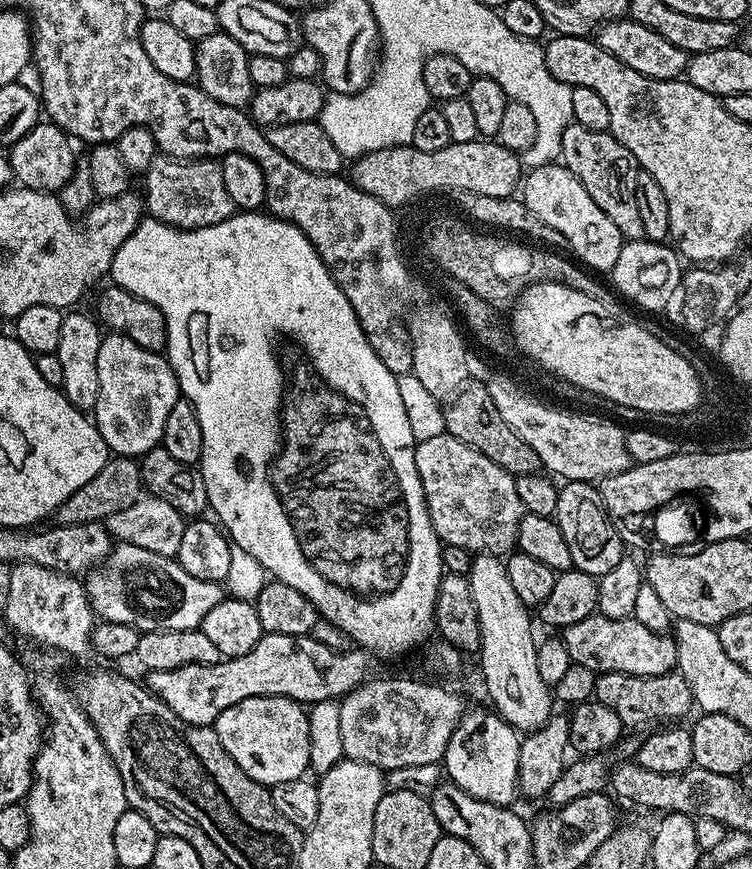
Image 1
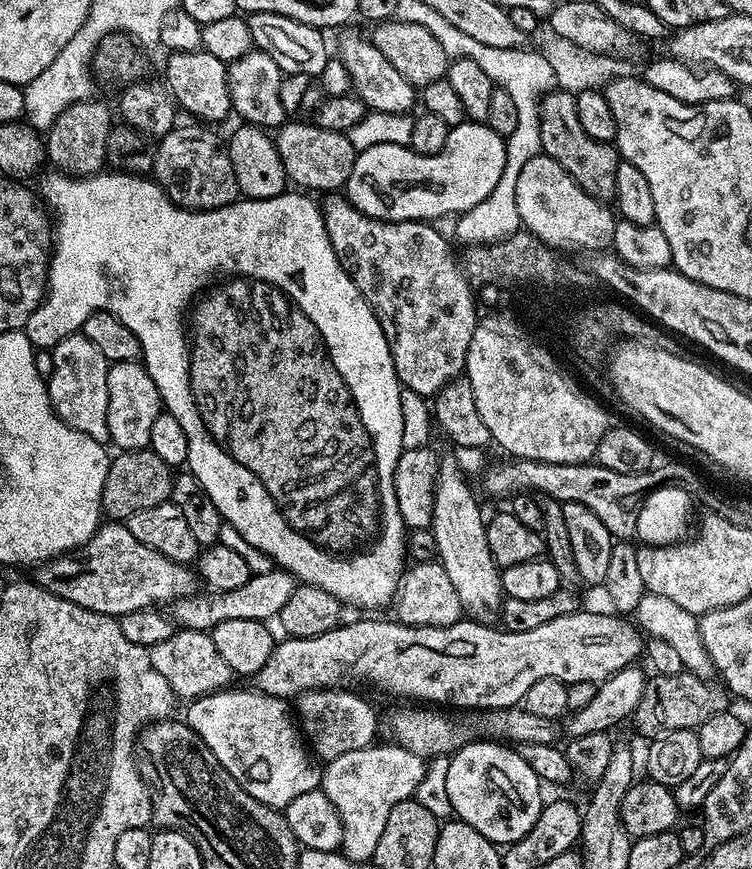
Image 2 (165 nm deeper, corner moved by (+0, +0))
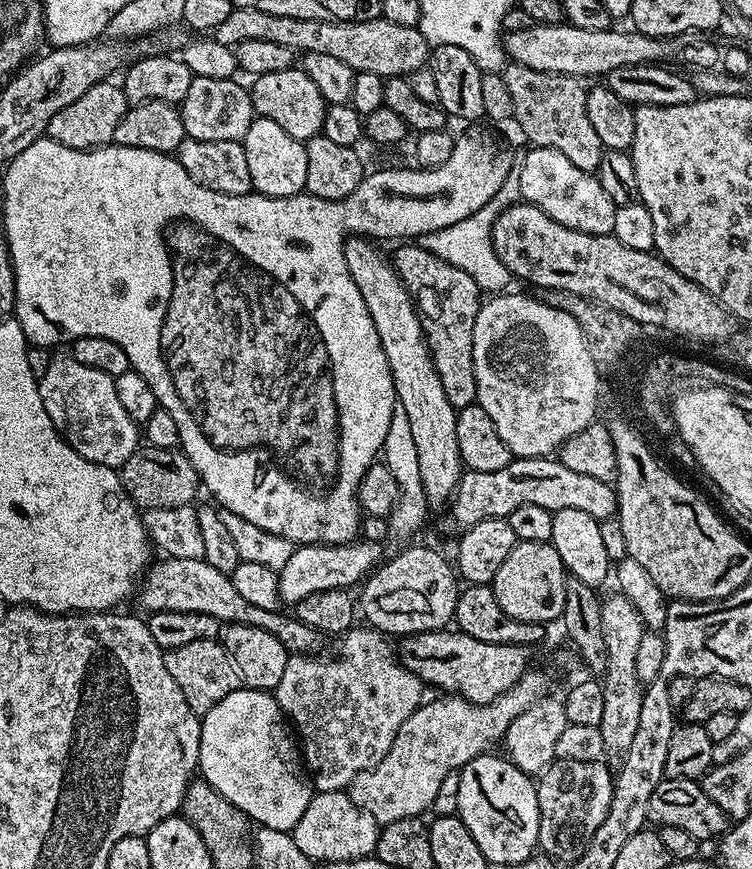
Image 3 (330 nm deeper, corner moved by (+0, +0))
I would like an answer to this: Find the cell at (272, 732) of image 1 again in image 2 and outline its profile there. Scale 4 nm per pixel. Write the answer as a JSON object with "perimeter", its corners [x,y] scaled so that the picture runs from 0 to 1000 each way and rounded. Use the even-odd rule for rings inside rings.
{"perimeter":[[[339,794],[309,795],[281,796],[249,811],[247,831],[274,854],[279,868],[295,877],[327,914],[360,930],[376,932],[400,914],[422,910],[428,888],[391,827],[384,807]]]}

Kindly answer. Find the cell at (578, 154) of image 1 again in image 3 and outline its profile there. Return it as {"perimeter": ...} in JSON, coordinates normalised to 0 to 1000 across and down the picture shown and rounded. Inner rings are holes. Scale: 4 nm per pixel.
{"perimeter":[[[677,72],[668,86],[684,113],[684,143],[697,151],[703,161],[701,165],[714,170],[742,173],[742,177],[753,177],[769,196],[791,199],[806,171],[779,131],[782,101],[771,98],[775,96],[767,89],[705,81],[705,76],[693,74]]]}

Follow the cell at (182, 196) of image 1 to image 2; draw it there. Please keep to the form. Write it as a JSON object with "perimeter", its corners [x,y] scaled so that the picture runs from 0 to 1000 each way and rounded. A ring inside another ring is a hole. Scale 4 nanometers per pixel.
{"perimeter":[[[235,144],[209,162],[203,171],[203,206],[226,230],[239,239],[255,243],[290,241],[320,229],[316,205],[311,205],[311,191],[299,162],[274,148],[278,146],[257,144]]]}

